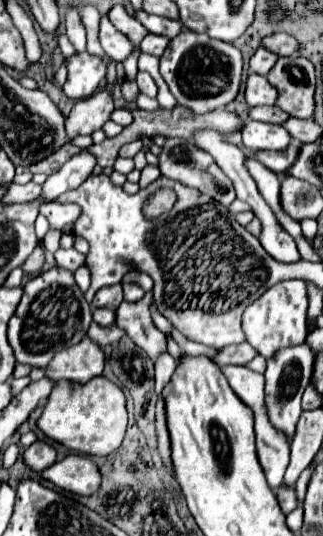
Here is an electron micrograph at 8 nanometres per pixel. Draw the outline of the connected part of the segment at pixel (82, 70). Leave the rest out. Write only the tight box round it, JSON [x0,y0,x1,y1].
[62,54,106,100]

